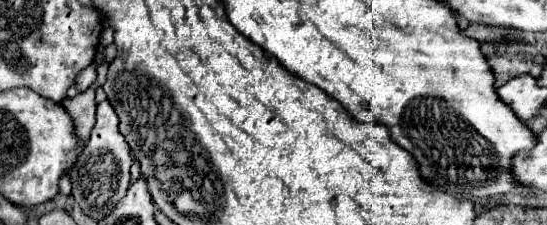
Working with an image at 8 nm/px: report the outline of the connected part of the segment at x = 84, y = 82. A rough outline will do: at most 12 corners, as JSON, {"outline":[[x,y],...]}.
{"outline":[[85,67],[77,77],[79,91],[97,79],[97,67]]}

